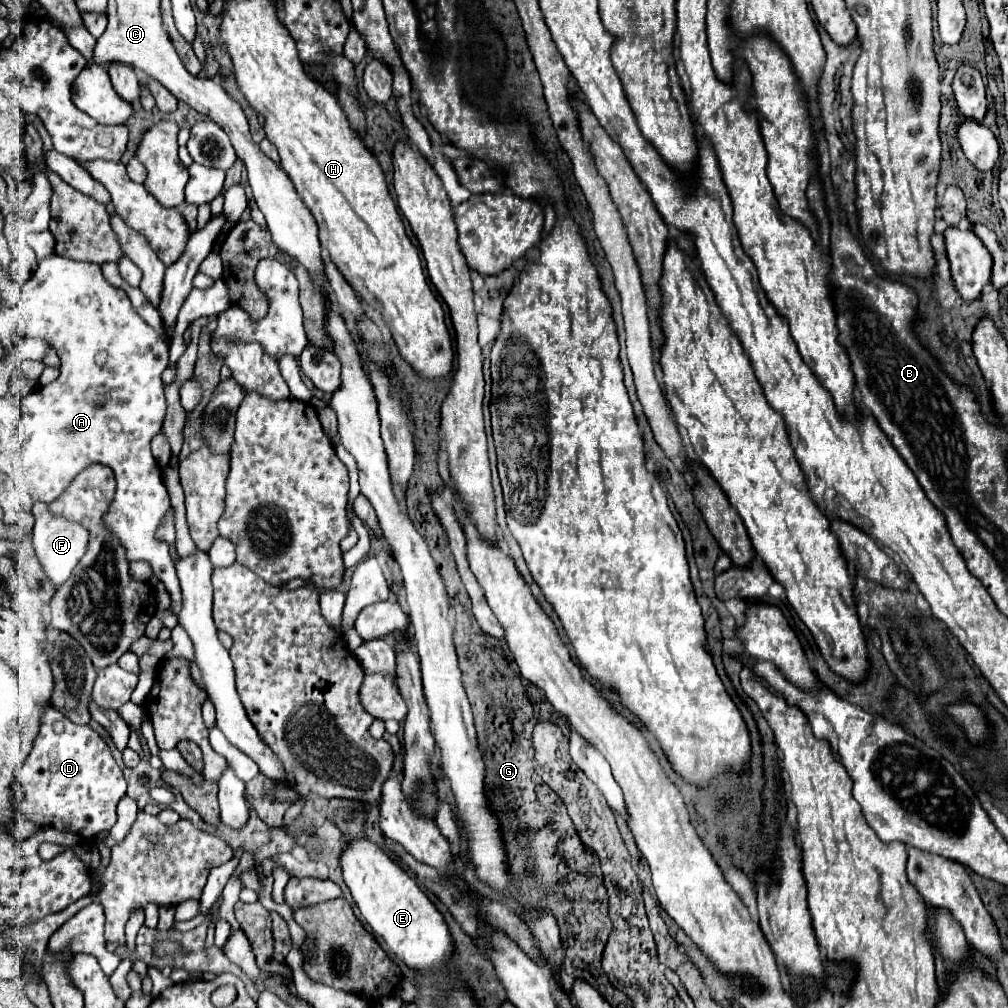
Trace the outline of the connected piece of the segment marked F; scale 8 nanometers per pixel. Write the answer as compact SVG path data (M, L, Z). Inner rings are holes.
M35 502L33 506L33 514L35 514L35 528L33 528L33 548L35 554L47 574L47 578L59 586L63 584L69 574L73 572L73 568L77 566L77 562L81 560L81 556L85 554L85 546L87 546L87 530L81 524L69 522L65 518L57 518L47 510L45 502Z

